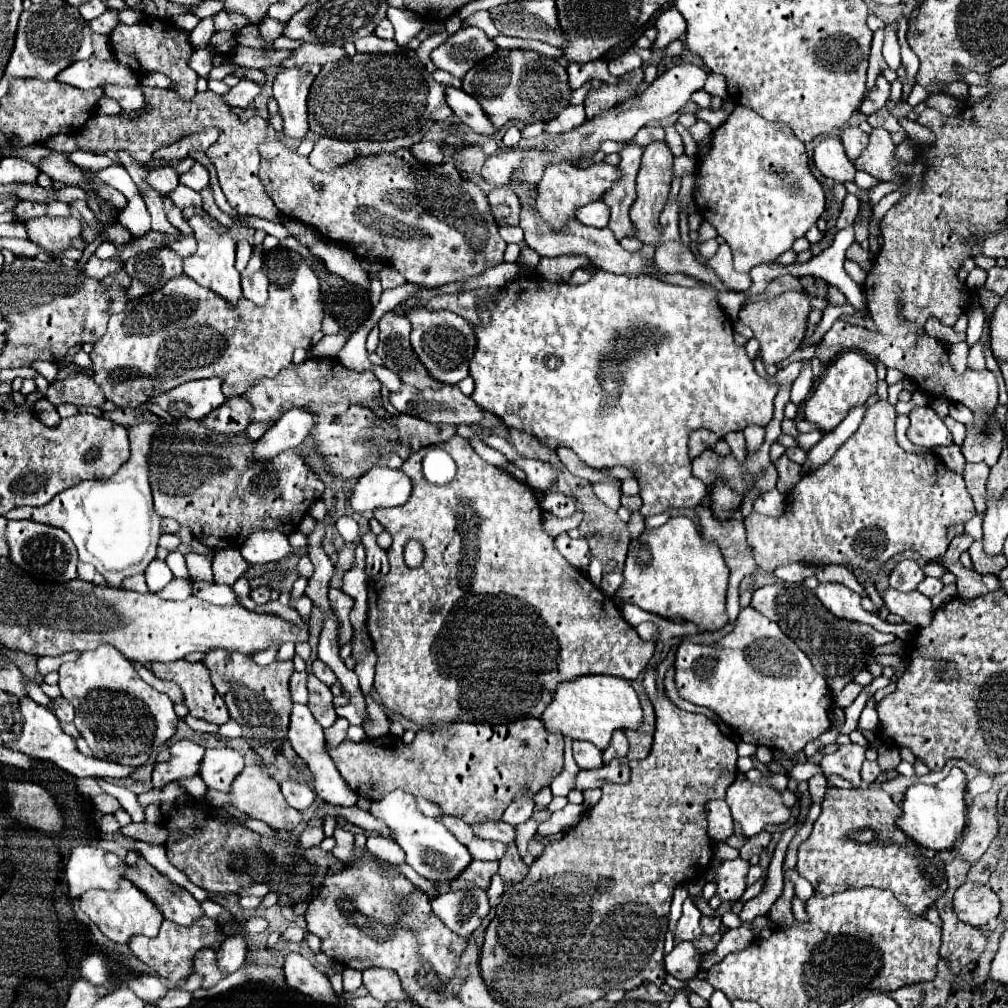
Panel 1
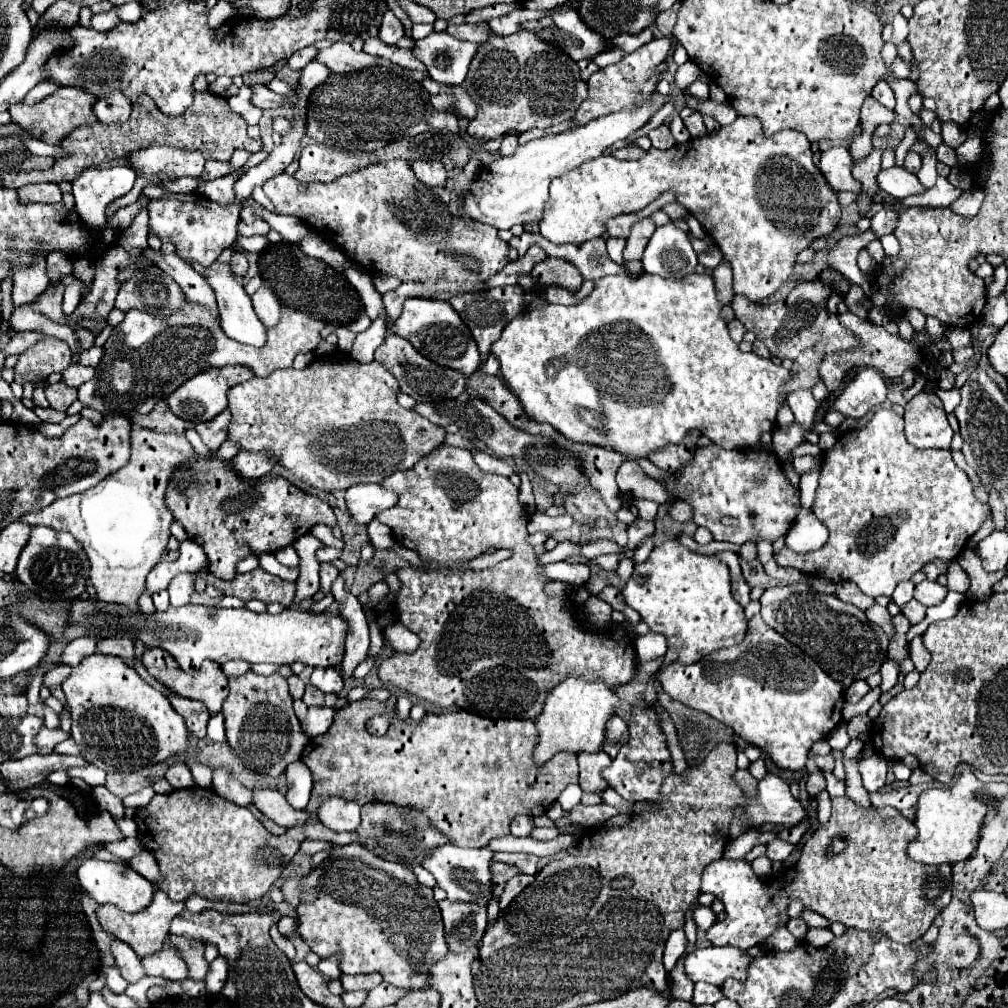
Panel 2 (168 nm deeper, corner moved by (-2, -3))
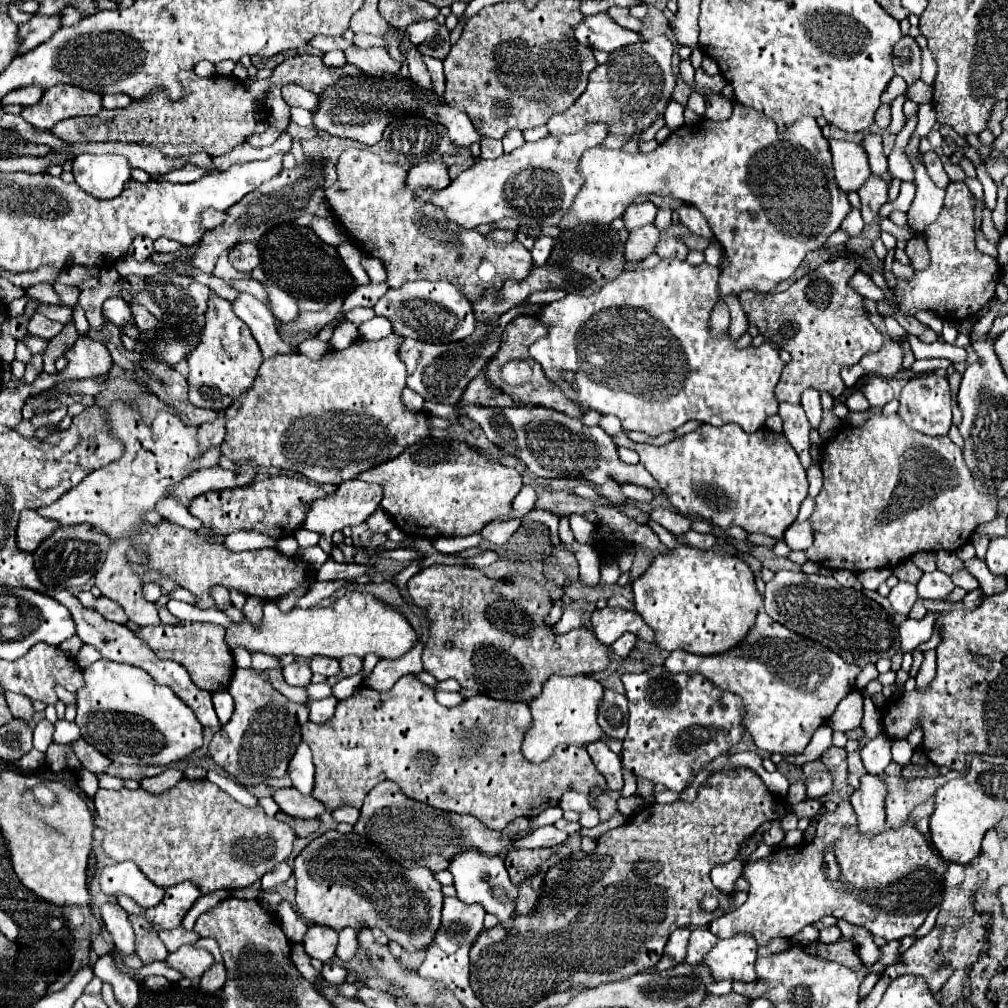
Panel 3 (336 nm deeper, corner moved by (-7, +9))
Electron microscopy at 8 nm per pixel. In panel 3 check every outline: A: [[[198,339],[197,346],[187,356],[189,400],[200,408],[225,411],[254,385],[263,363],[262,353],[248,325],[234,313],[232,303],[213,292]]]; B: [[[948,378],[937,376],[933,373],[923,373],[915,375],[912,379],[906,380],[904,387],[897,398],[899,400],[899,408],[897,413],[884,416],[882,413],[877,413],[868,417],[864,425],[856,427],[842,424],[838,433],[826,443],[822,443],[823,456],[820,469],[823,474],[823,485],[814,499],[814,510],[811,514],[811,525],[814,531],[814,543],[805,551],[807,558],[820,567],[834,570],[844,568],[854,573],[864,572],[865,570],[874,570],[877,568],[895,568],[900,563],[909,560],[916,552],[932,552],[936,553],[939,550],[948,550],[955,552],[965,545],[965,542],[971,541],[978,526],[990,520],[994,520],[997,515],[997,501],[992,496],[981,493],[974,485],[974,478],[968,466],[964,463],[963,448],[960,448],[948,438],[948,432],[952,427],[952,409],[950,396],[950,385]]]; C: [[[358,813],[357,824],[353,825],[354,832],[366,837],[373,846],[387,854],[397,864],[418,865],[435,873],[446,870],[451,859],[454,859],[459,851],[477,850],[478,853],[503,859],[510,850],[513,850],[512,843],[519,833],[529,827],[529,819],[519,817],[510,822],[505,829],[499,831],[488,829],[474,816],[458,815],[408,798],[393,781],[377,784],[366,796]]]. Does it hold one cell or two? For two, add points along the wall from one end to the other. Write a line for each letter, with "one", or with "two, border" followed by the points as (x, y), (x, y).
A: one
B: two, border (897, 413), (908, 425), (918, 431), (934, 436), (946, 435)
C: one

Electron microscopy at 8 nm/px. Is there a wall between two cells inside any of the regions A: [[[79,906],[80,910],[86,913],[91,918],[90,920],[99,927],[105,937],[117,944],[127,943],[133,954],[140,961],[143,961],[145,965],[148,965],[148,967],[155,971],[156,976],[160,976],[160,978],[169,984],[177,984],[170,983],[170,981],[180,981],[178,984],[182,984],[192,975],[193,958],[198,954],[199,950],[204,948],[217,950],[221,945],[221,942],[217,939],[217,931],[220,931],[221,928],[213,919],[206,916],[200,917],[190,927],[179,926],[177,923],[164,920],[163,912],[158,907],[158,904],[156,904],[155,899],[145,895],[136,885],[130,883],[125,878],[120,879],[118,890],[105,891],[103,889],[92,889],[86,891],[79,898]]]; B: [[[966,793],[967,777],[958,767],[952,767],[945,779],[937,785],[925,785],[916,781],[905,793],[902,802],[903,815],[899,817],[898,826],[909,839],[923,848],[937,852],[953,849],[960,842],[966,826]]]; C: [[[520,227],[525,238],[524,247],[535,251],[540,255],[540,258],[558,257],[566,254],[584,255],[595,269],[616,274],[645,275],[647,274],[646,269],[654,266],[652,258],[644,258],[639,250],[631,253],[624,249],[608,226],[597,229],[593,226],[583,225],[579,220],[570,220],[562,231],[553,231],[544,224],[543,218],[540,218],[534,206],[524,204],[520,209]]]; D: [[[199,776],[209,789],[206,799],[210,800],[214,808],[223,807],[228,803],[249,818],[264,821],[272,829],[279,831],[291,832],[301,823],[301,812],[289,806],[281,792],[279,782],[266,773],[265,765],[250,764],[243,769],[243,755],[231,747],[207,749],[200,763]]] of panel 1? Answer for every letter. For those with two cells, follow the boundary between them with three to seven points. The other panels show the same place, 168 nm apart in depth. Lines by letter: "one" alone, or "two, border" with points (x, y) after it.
A: two, border (164, 920), (156, 935), (150, 937), (136, 934), (129, 943)
B: one
C: one
D: two, border (243, 769), (232, 780), (228, 792), (209, 790)

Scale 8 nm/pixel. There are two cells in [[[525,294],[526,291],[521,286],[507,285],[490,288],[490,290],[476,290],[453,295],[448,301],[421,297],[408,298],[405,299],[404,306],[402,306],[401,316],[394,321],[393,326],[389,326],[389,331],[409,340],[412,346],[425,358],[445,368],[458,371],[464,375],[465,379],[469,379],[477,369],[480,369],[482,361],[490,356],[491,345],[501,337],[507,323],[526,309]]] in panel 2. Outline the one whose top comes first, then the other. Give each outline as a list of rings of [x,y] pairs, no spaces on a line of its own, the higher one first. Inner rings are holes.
[[[507,285],[490,290],[476,290],[460,295],[453,295],[449,299],[449,304],[460,315],[461,320],[469,327],[469,330],[476,342],[481,361],[485,361],[490,356],[491,345],[501,337],[507,323],[517,317],[522,310],[526,309],[524,305],[524,295],[526,291],[519,285]]]
[[[412,297],[405,299],[401,316],[389,326],[389,331],[409,340],[412,346],[429,360],[460,372],[465,379],[471,378],[482,364],[478,346],[460,315],[449,301]]]

